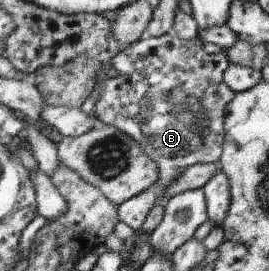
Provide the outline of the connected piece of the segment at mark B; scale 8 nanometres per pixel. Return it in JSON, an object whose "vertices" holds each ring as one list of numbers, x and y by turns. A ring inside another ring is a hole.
{"vertices":[[172,31,168,34,162,35,161,37,150,37,149,39,137,40,133,42,131,45,122,48,110,59,107,61,104,56,101,57,100,60,100,71,98,71,98,75,96,75,96,81,94,81,94,93,98,95,96,97,96,103,94,103,94,107,91,111,94,111,94,115,98,117,99,124,112,125,112,127,116,127,118,131,124,131,125,135,128,135,130,139,134,139,138,145,140,145,140,149,146,153,158,165,158,179,156,179,153,184,153,188,158,195,158,201,160,203,165,202,162,196,162,189,166,187,166,183,172,179,176,179,188,165,193,165,194,163,215,163,218,159,220,159,221,146,223,141,223,120,224,120,224,107,228,106,228,101,234,98,234,92,232,92,228,87,224,84,222,79,222,73,224,73,224,69,228,67,227,58,225,57,224,52,219,52,216,54,208,55,208,53,204,53,204,49,202,49,203,42,199,39,190,39,190,41,183,41,175,36],[108,67,112,67,114,69,114,77,112,79,108,79,104,73,106,73,106,69]]}

